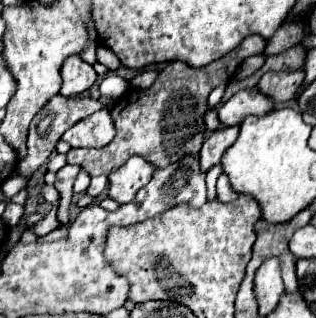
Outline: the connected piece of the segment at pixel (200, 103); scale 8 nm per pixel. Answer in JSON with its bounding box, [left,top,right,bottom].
[67,35,265,177]

